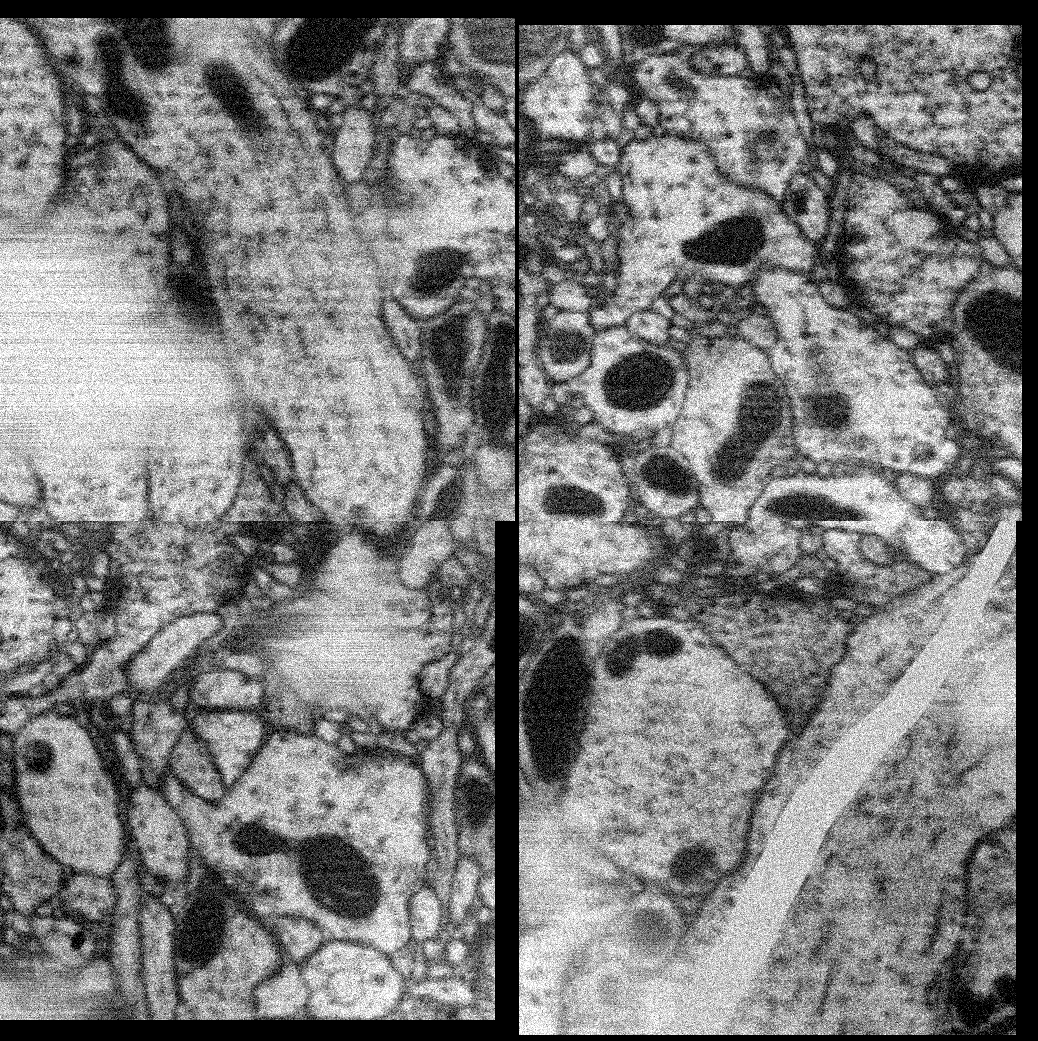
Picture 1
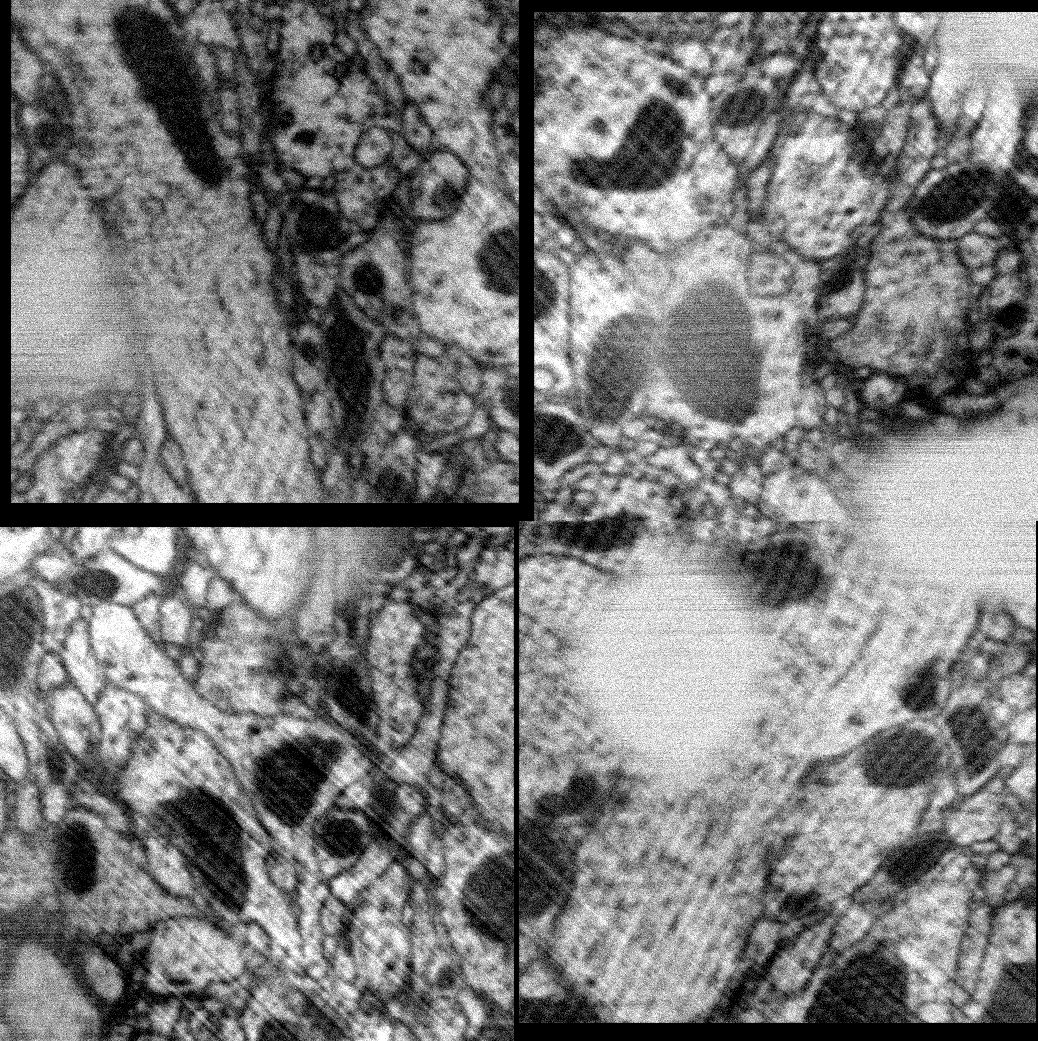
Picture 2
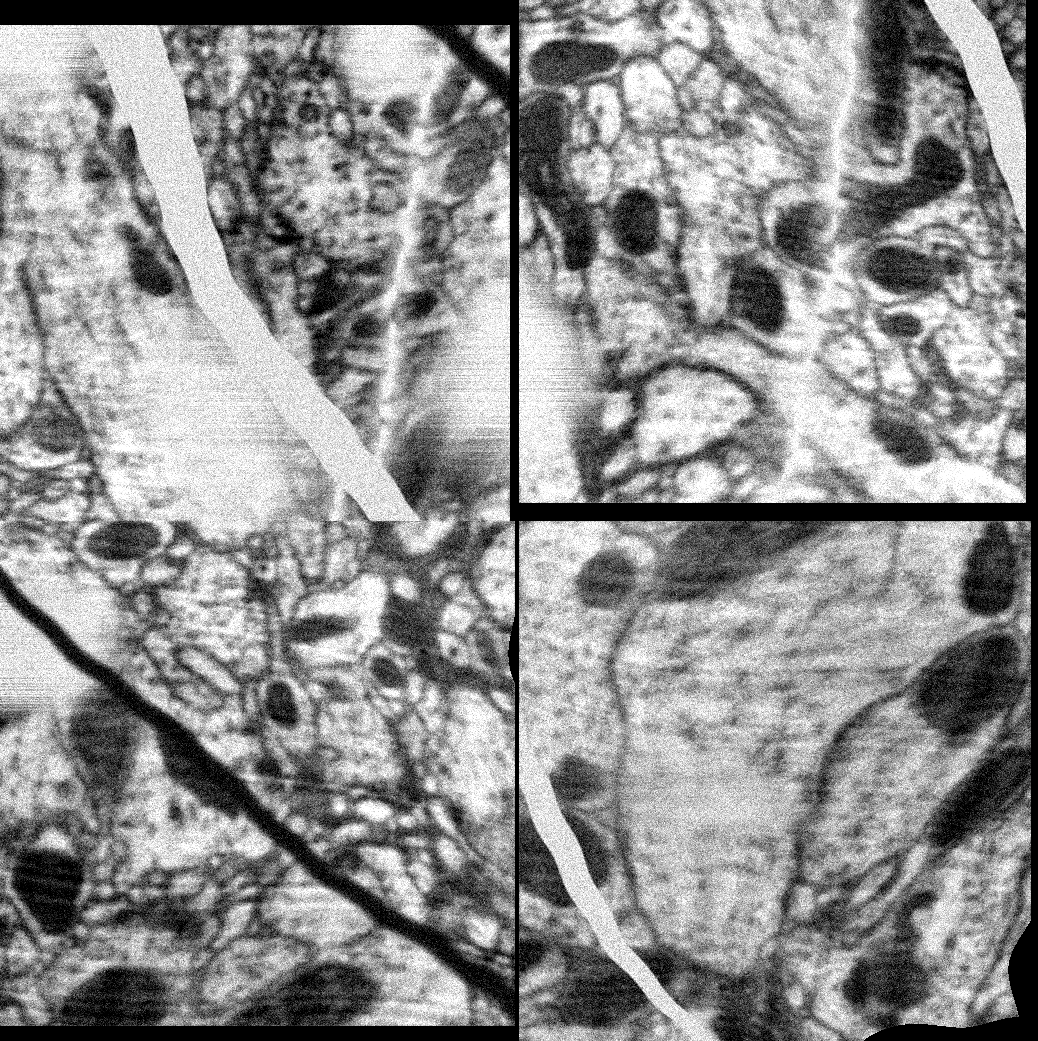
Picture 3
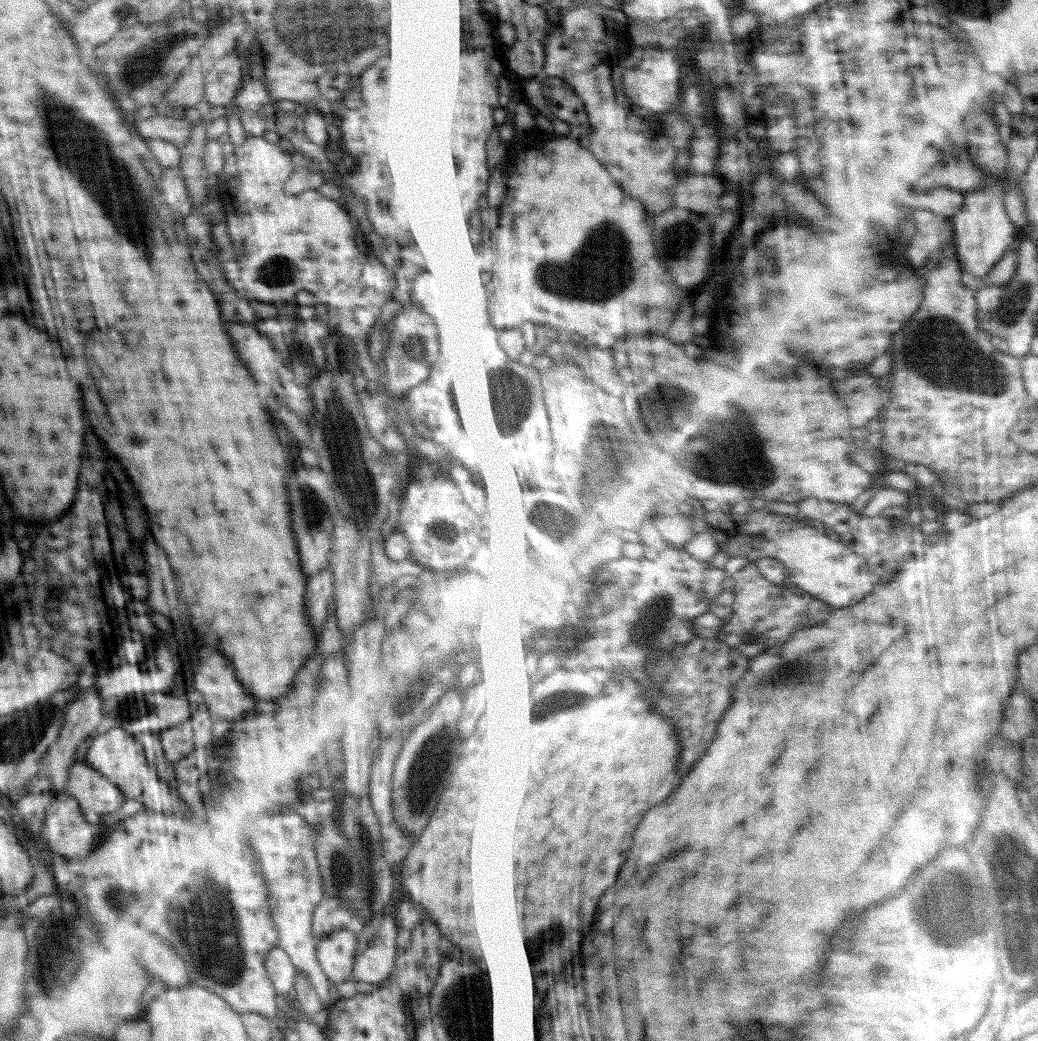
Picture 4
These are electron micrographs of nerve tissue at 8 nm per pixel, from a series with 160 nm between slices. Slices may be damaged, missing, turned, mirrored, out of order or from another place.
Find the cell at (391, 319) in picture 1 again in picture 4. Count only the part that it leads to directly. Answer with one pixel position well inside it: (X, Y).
(258, 353)

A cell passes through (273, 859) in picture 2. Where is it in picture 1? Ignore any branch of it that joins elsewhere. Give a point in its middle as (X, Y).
(426, 915)

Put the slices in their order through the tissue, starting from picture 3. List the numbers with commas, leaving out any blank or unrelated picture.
3, 2, 4, 1

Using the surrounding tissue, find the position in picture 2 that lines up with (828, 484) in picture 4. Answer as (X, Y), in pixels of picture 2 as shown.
(795, 395)

